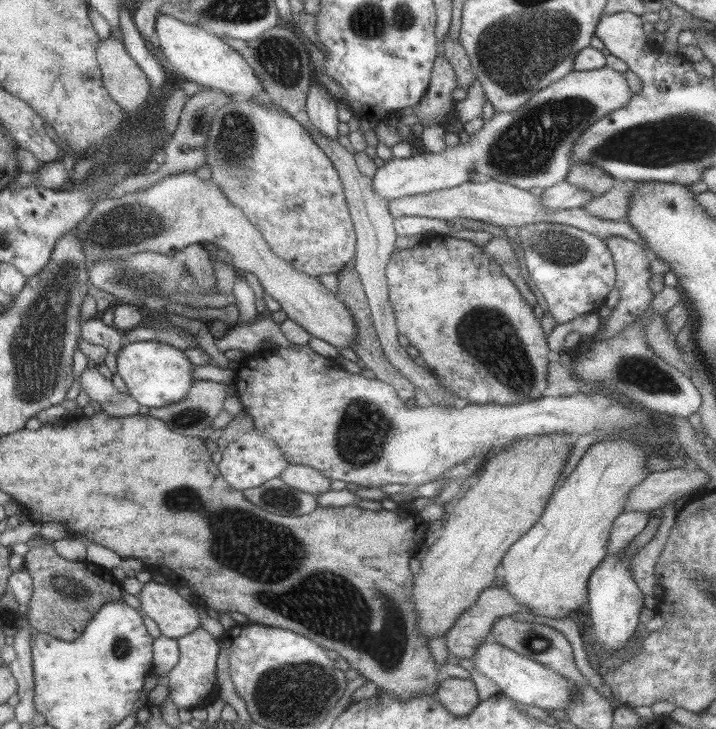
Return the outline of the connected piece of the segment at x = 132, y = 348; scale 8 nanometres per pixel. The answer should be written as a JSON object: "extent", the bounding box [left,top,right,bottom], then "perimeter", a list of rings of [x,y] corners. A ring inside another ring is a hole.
{"extent":[117,340,195,409],"perimeter":[[[155,340],[125,344],[117,354],[117,372],[125,380],[134,400],[149,409],[160,409],[182,401],[195,381],[194,365],[184,351]]]}

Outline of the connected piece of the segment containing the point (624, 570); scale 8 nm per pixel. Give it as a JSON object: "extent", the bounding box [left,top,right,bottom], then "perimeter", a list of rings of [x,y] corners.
{"extent":[587,552,644,653],"perimeter":[[[626,552],[608,554],[605,559],[591,572],[587,589],[589,592],[587,607],[590,618],[590,637],[596,641],[605,651],[615,653],[619,648],[624,648],[631,636],[634,636],[636,626],[640,624],[638,617],[640,610],[644,608],[644,594],[632,577],[630,569],[631,556]]]}

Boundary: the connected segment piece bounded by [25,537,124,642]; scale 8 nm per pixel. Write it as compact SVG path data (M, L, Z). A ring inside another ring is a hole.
M37 537L41 545L28 550L25 556L25 567L30 571L33 578L33 593L26 608L27 620L32 628L39 633L49 634L52 638L72 642L76 640L92 620L92 617L102 608L106 601L123 601L120 581L117 580L110 569L90 561L72 561L62 558L56 553L53 544Z

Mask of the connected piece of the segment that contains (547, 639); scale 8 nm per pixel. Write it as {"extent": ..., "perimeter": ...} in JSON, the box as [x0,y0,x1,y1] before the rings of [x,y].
{"extent":[490,615,588,685],"perimeter":[[[506,615],[498,618],[493,624],[490,637],[502,646],[551,668],[575,685],[588,684],[587,678],[582,676],[576,667],[576,663],[574,663],[574,653],[572,653],[570,642],[562,632],[554,629],[554,627],[540,623],[522,622],[514,620],[512,615]]]}

